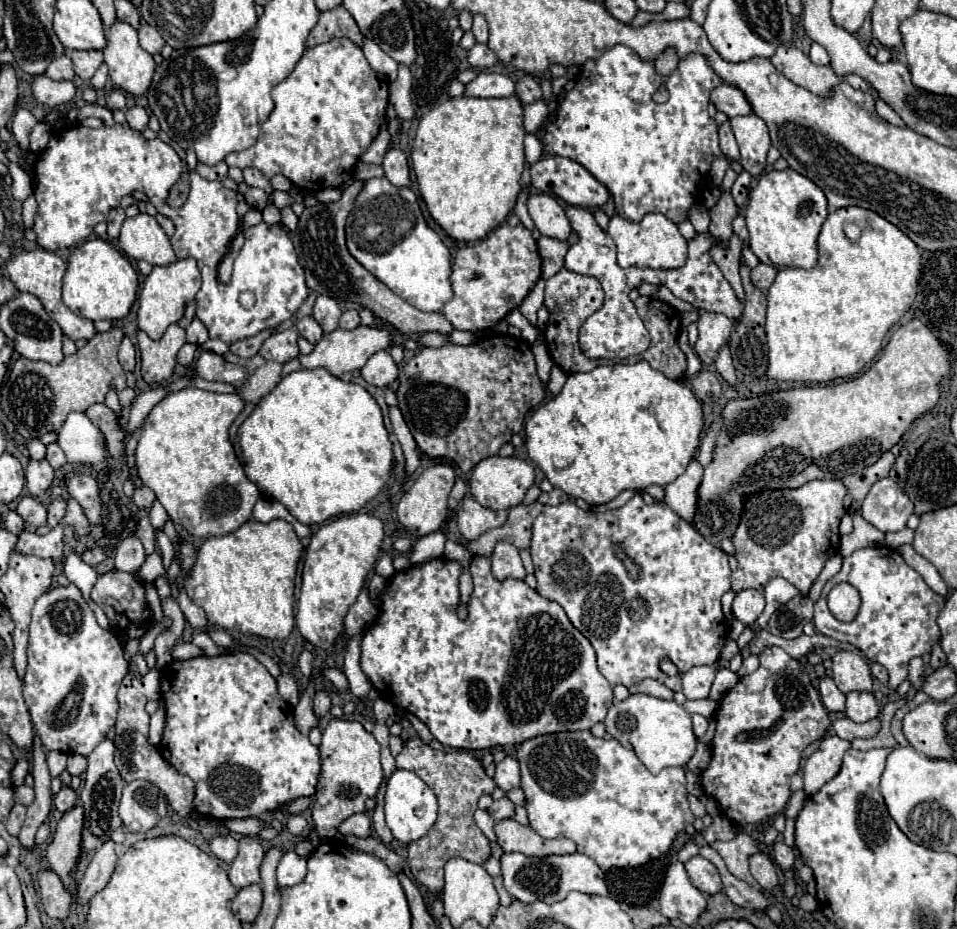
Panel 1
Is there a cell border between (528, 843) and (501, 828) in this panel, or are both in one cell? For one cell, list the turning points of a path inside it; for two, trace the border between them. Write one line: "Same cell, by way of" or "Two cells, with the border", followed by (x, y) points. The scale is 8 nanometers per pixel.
Same cell, by way of (514, 837)

